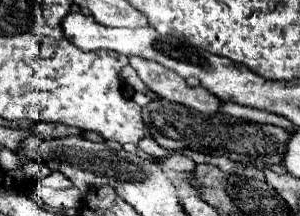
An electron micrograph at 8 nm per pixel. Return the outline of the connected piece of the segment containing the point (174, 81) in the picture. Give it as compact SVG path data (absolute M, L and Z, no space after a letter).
M129 56L129 64L137 70L139 78L145 82L145 86L165 100L195 108L199 112L217 112L217 108L221 104L219 98L213 98L205 88L187 86L181 76L177 76L173 70L169 70L157 62L151 62L151 60L139 58L139 56Z

